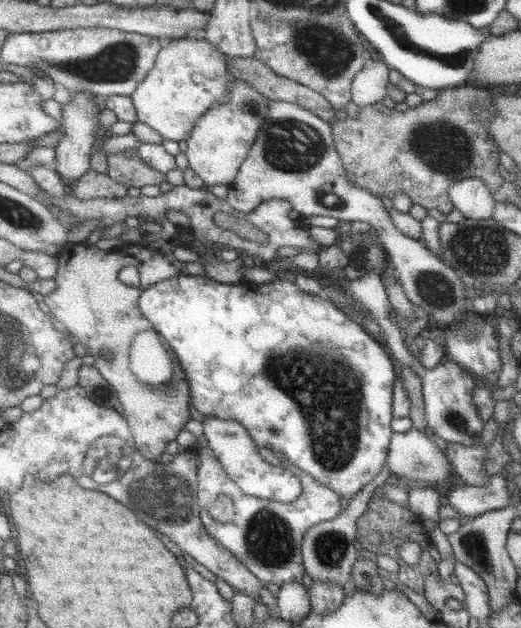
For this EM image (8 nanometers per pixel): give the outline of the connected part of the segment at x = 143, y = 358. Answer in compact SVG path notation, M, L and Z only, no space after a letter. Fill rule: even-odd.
M88 242L64 243L64 250L60 254L60 274L55 278L57 287L45 296L44 307L48 309L56 322L62 323L67 333L89 351L95 360L94 367L108 380L111 387L116 389L120 396L124 414L136 441L136 448L142 451L144 457L152 461L160 461L162 452L168 448L172 440L177 440L178 435L192 420L192 395L187 373L182 370L175 351L168 341L164 342L150 319L140 310L139 300L142 293L156 282L184 276L186 262L174 256L174 253L157 253L151 259L139 260L131 255L122 256L111 250L100 250L96 245ZM124 266L135 266L140 272L140 286L128 287L120 281L120 270ZM104 350L112 353L112 360L102 358Z

